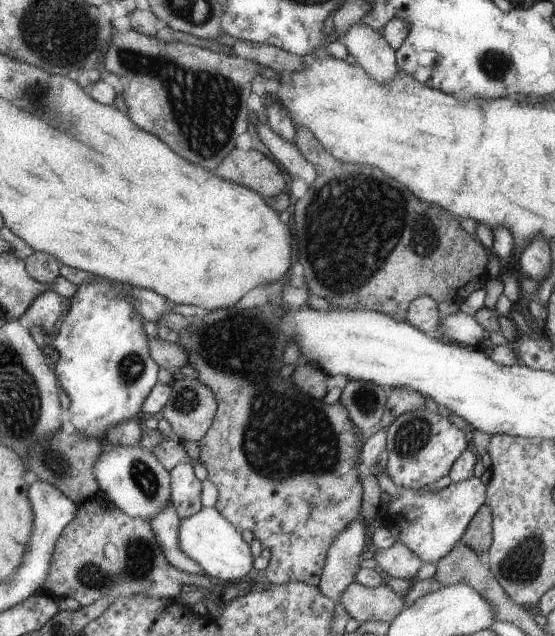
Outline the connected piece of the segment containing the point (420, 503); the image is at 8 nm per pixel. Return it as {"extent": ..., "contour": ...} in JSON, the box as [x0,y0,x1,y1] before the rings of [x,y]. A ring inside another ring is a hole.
{"extent":[376,472,486,563],"contour":[[[385,472],[376,476],[381,492],[387,492],[391,497],[389,504],[383,505],[382,511],[391,524],[396,539],[414,551],[423,563],[436,563],[461,540],[466,532],[471,517],[478,512],[486,500],[486,485],[477,477],[471,477],[463,482],[449,483],[440,491],[430,491],[419,494],[419,490],[406,489],[397,486]]]}

